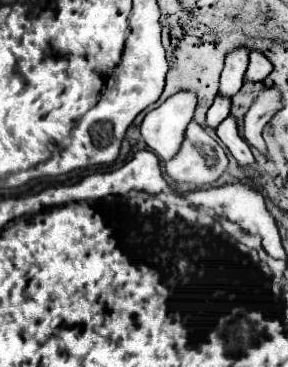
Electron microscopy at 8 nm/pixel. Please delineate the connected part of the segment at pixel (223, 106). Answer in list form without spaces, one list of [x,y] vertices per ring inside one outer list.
[[[216,97],[214,105],[208,109],[208,117],[206,117],[206,127],[218,127],[228,115],[230,115],[230,107],[232,107],[232,97]]]

